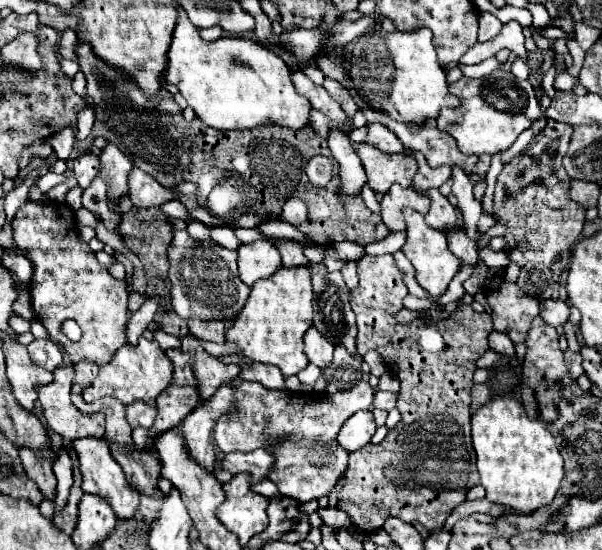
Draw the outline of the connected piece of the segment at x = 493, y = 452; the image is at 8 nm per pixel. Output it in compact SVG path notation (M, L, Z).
M495 396L471 414L473 448L477 454L477 472L493 504L505 504L519 512L533 512L549 504L563 478L563 458L555 446L553 434L541 420L527 416L525 406L513 396Z

